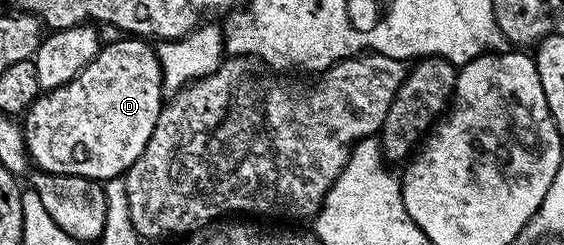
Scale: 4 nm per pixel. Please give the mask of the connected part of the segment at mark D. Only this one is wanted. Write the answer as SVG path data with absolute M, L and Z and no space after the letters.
M120 39L124 41L112 41L103 46L100 54L83 69L74 79L70 79L70 83L66 83L57 89L50 89L41 92L40 97L35 101L28 112L23 114L22 128L24 130L24 146L28 148L28 156L31 164L35 166L41 173L57 173L58 175L78 175L85 177L91 181L99 181L101 183L111 181L112 178L121 176L130 166L138 159L138 155L142 155L142 151L146 147L146 143L150 143L150 135L154 135L154 127L160 118L160 110L162 108L162 100L160 96L165 96L166 90L163 86L164 76L160 70L160 60L156 57L155 48L147 40L144 39Z

